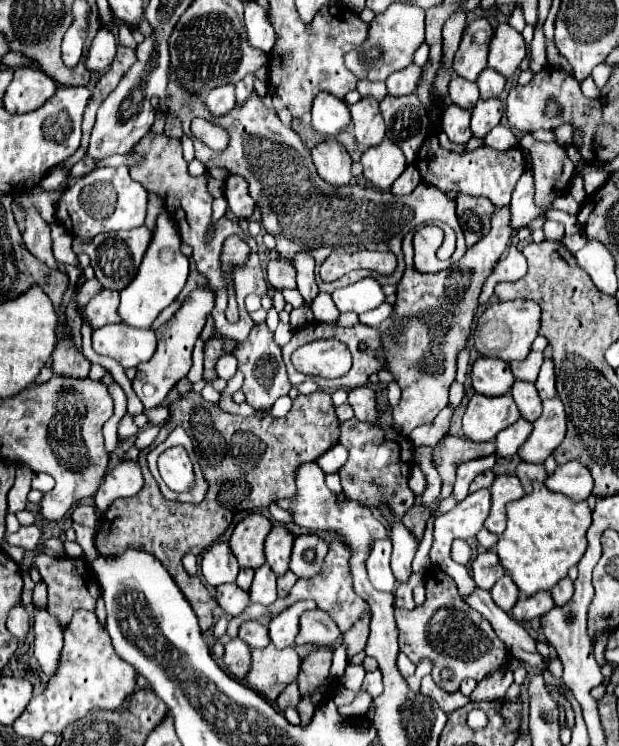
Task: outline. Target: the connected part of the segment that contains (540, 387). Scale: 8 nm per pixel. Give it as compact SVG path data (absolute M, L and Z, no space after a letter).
M544 360L540 368L540 376L536 380L536 390L542 400L556 396L556 378L554 378L554 364L552 360Z

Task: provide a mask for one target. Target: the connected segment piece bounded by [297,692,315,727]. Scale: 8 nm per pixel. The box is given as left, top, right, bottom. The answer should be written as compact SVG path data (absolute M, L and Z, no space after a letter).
M312 692L312 694L308 694L308 696L302 697L297 706L297 710L301 718L301 725L303 727L310 722L315 710L315 707L313 706L311 702L311 697L314 693L315 692Z

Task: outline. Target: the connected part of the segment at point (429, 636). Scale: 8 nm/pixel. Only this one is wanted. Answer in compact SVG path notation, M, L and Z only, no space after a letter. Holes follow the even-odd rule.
M432 568L428 572L426 602L414 610L396 610L396 622L400 628L400 652L404 652L414 664L418 664L420 658L430 658L434 662L434 682L448 692L456 692L464 678L480 682L510 662L508 648L494 634L490 622L460 598L456 582L440 568ZM444 668L452 670L450 678L440 676Z

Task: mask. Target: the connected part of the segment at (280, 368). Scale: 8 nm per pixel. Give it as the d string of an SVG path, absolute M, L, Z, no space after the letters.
M256 324L250 332L250 336L232 350L232 354L238 358L238 368L244 372L244 394L246 402L254 408L270 408L280 396L286 396L292 388L286 376L286 366L282 362L282 348L274 342L274 334L268 330L266 324Z

